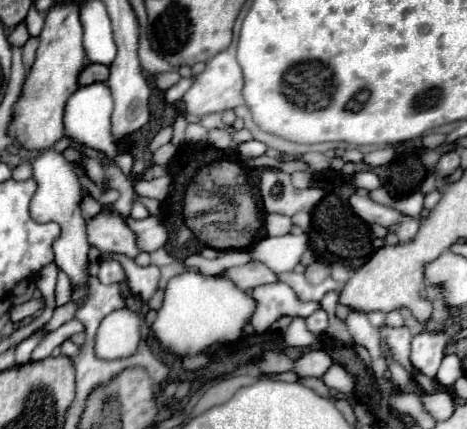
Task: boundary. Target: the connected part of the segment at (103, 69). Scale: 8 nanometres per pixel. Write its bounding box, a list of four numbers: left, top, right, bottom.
[79,65,109,85]

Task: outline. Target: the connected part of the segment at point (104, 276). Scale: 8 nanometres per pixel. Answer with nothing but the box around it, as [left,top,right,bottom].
[99,259,127,283]

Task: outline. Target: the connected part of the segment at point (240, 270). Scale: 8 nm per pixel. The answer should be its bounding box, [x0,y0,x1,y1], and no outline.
[225,261,279,291]

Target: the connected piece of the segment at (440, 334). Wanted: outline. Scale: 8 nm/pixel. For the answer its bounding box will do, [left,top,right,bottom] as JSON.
[411,331,449,385]

